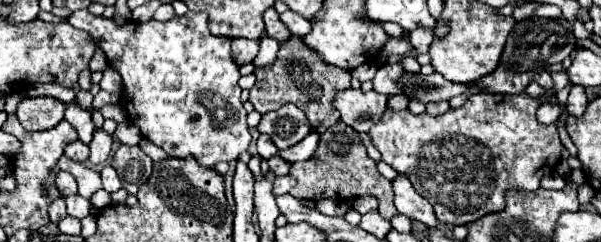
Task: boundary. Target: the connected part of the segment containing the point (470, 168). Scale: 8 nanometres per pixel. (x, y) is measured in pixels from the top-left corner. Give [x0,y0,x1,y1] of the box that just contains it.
[368,93,564,225]

